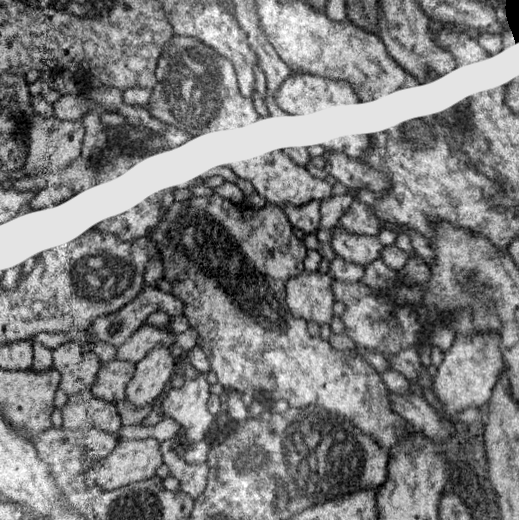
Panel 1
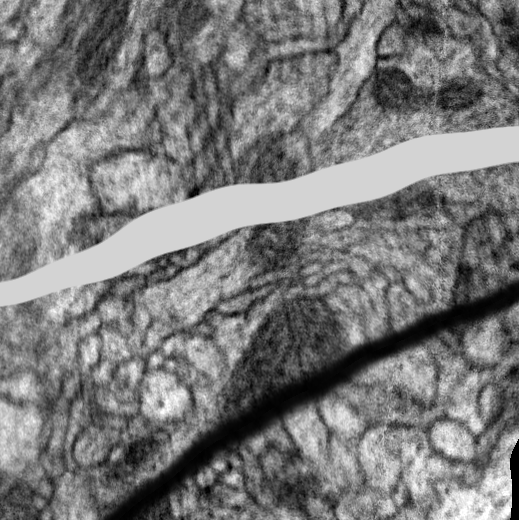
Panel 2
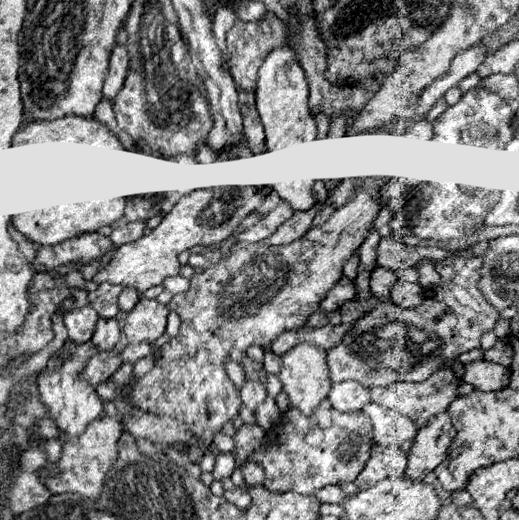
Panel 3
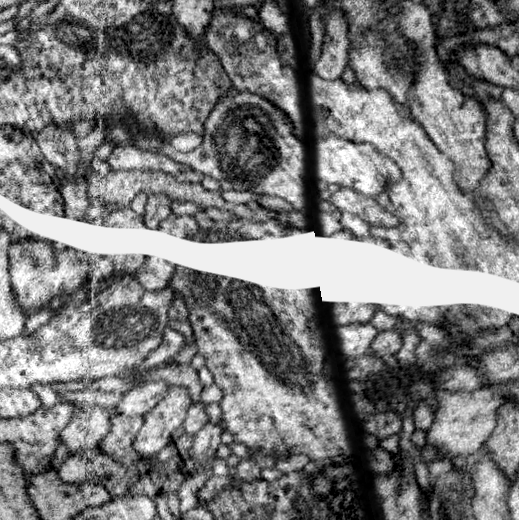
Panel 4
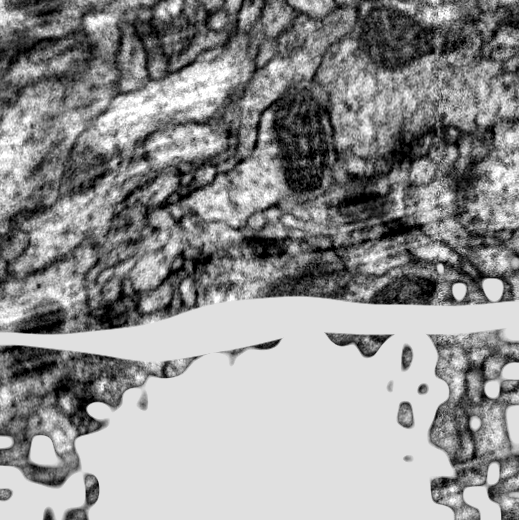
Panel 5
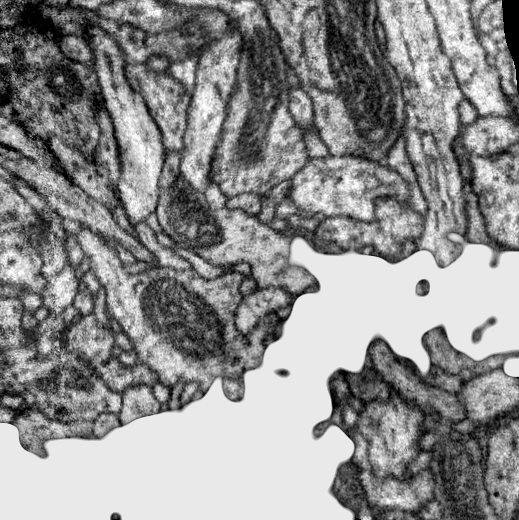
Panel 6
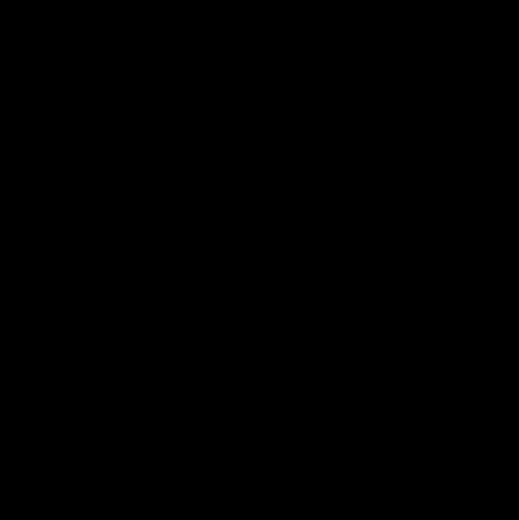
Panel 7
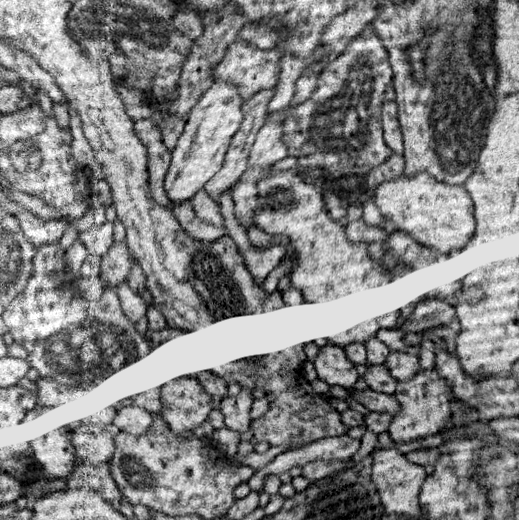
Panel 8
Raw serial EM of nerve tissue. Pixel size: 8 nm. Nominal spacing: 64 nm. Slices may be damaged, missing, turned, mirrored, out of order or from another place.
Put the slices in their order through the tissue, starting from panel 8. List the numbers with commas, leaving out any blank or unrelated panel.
8, 3, 6, 2, 4, 1, 5

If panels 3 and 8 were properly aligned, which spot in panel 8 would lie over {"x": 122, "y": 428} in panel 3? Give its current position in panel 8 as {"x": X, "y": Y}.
{"x": 367, "y": 450}

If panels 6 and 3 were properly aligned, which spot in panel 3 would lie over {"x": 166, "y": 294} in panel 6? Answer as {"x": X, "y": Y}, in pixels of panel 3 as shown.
{"x": 267, "y": 265}

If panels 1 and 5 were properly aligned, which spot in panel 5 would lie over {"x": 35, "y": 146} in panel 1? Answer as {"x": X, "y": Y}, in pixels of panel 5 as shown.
{"x": 452, "y": 208}

